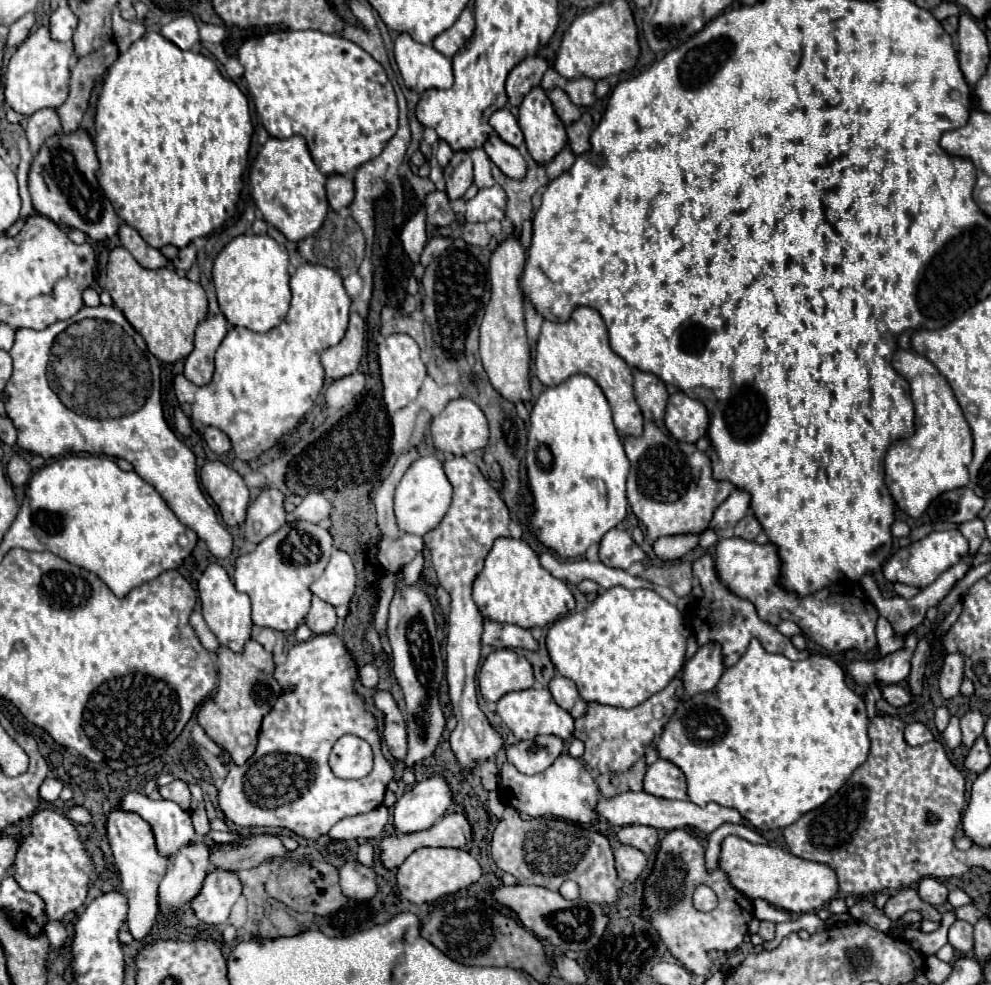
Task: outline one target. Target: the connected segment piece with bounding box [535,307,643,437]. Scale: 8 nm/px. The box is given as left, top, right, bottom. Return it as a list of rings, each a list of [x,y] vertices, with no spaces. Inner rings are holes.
[[[577,307],[567,323],[551,323],[551,321],[543,323],[535,353],[535,373],[545,387],[555,387],[579,373],[589,375],[603,389],[611,405],[617,431],[621,435],[631,435],[631,437],[643,435],[643,415],[633,397],[631,367],[617,353],[611,351],[605,323],[595,309]]]

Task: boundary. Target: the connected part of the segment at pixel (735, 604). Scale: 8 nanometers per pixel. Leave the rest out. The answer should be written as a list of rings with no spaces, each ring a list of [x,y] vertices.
[[[703,555],[693,563],[693,577],[701,583],[703,587],[703,597],[697,601],[693,615],[691,615],[691,629],[695,633],[695,639],[699,643],[699,647],[707,645],[707,643],[717,643],[721,647],[723,653],[723,665],[729,669],[731,665],[735,665],[735,661],[739,661],[739,657],[745,653],[749,641],[755,637],[761,641],[763,649],[767,653],[779,653],[785,655],[789,659],[807,659],[809,653],[807,651],[799,651],[791,645],[791,641],[781,635],[773,625],[761,621],[757,617],[755,607],[745,601],[739,599],[737,595],[733,595],[725,585],[721,585],[721,581],[715,575],[715,565],[711,555]]]

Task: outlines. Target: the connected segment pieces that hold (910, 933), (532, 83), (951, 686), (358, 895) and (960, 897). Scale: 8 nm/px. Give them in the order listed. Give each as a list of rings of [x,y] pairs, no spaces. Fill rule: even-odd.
[[[947,911],[943,915],[943,923],[937,931],[933,933],[921,933],[921,931],[915,931],[915,929],[907,929],[905,931],[905,941],[909,941],[915,949],[919,949],[921,953],[925,955],[935,955],[937,949],[941,949],[941,945],[945,943],[945,933],[949,931],[949,927],[957,921],[955,913],[953,911]]]
[[[527,57],[523,59],[507,77],[507,97],[511,105],[521,105],[523,97],[541,83],[543,73],[547,71],[549,63],[545,57]]]
[[[945,655],[939,675],[939,689],[943,699],[953,699],[959,695],[959,687],[963,683],[963,655]]]
[[[345,861],[339,869],[339,877],[341,877],[341,889],[349,899],[367,901],[377,893],[375,869],[359,861]]]
[[[958,888],[949,892],[948,900],[954,908],[974,903],[972,898],[970,898],[963,890]]]

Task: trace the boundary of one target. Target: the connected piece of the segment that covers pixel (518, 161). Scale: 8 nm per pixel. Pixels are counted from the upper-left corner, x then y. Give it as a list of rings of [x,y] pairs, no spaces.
[[[491,135],[491,139],[485,143],[485,151],[489,159],[511,179],[523,179],[527,175],[527,161],[519,153],[517,147],[507,145],[499,135]]]

